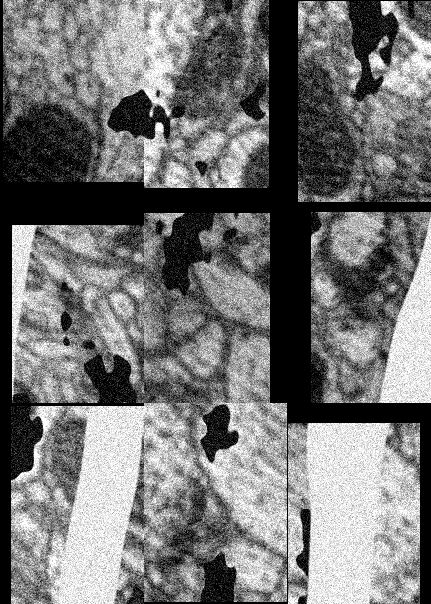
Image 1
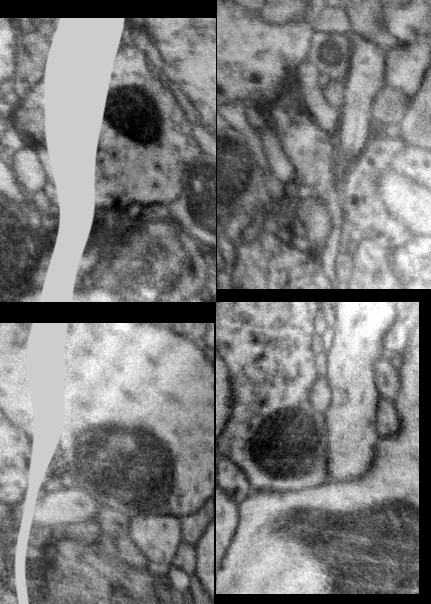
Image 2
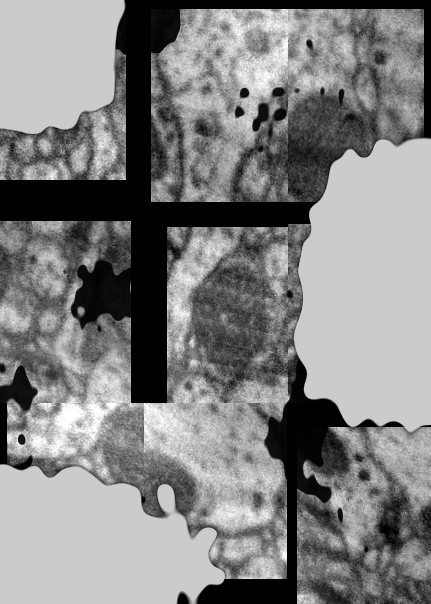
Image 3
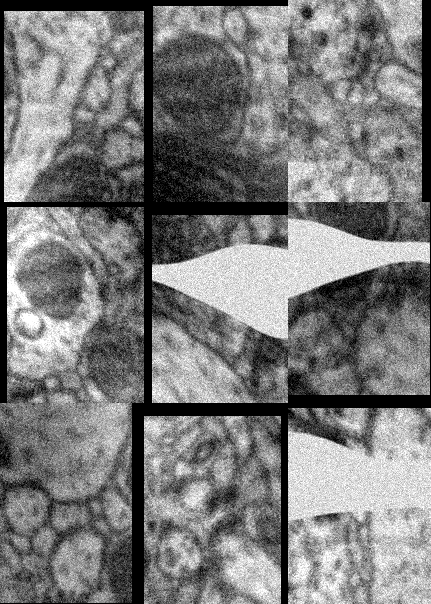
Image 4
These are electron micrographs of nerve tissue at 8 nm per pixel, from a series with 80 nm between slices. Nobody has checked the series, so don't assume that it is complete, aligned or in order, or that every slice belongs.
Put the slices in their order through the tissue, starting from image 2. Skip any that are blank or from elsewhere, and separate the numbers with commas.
2, 3, 4, 1

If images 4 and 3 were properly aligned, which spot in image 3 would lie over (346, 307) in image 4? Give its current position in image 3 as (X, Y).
(228, 380)

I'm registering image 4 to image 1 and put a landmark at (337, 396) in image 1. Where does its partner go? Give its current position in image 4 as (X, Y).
(97, 300)

